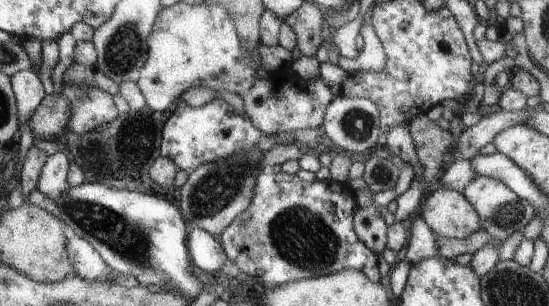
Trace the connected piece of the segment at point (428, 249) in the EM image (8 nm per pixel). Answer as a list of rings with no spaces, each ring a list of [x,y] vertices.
[[[412,219],[410,226],[410,243],[407,244],[405,260],[411,264],[419,263],[424,259],[439,256],[437,251],[437,235],[421,219]]]

